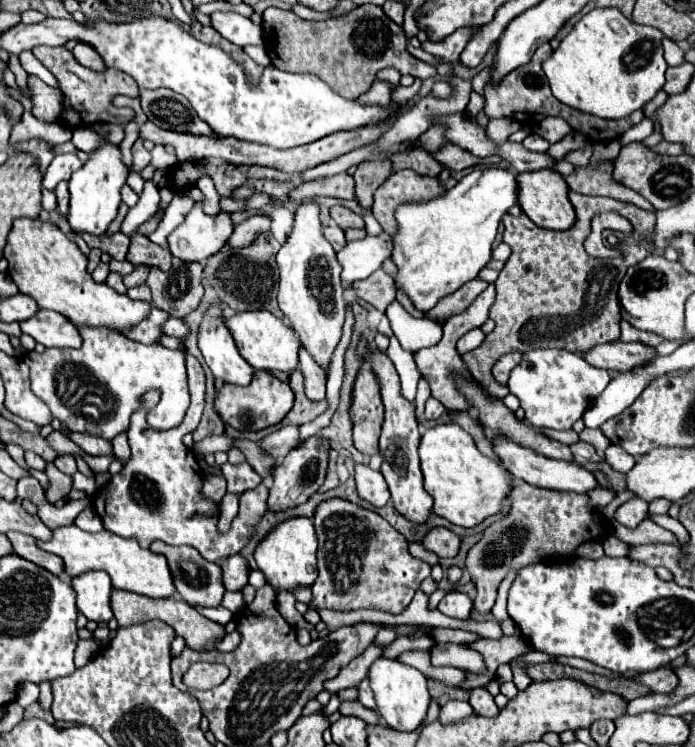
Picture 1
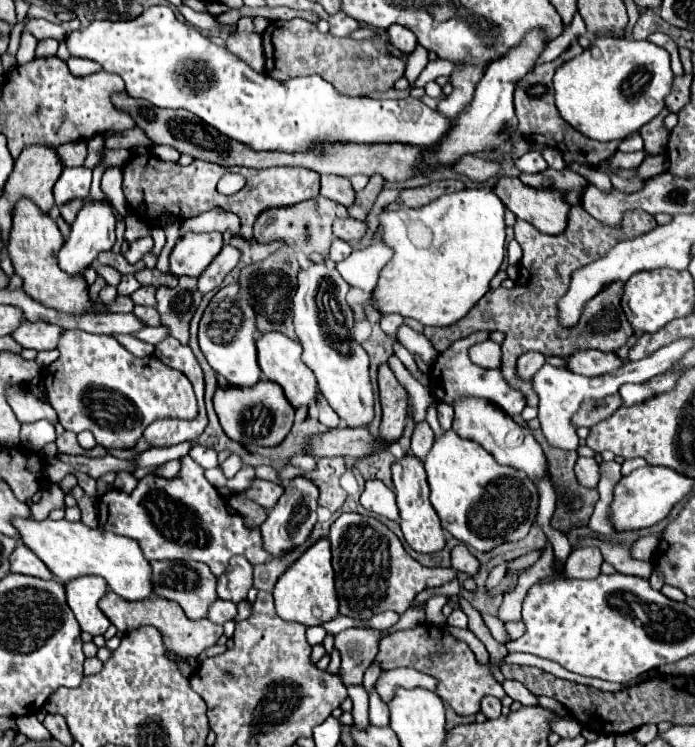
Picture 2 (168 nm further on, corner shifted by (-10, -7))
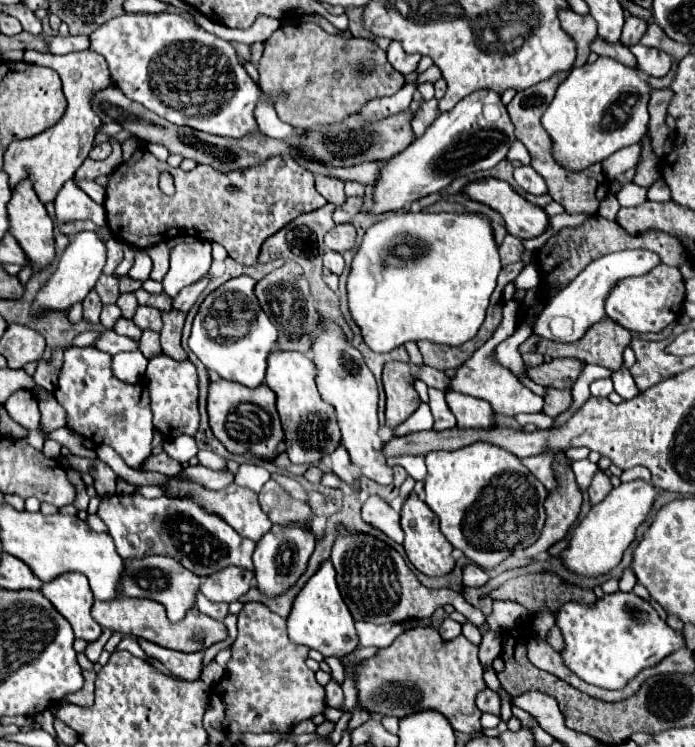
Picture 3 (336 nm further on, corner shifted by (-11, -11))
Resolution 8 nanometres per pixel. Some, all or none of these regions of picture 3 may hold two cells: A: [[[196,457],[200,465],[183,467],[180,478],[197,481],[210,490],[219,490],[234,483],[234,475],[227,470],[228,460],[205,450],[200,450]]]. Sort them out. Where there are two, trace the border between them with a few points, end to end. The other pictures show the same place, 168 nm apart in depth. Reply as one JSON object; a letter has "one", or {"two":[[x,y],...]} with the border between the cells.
{"A":{"two":[[199,465],[215,470],[226,470]]}}

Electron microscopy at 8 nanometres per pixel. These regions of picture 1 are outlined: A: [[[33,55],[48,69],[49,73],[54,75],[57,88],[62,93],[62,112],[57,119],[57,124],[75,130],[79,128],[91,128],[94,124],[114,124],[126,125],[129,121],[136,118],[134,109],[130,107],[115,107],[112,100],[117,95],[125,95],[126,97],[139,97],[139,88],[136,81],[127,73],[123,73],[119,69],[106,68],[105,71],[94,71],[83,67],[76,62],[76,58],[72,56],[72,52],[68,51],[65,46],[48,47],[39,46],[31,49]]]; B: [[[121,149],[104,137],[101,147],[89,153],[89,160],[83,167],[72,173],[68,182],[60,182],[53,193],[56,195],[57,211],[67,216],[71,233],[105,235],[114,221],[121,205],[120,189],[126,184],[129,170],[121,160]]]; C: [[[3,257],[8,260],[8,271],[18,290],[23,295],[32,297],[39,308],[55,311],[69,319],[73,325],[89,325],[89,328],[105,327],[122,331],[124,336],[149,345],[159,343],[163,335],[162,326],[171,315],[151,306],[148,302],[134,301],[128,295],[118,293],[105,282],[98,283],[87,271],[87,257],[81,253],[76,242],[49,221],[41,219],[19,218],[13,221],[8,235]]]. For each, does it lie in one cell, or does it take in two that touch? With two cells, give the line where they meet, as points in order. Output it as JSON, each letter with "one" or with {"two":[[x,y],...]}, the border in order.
{"A":"one","B":{"two":[[67,182],[68,199],[67,215]]},"C":{"two":[[151,306],[147,314],[138,323],[121,330]]}}

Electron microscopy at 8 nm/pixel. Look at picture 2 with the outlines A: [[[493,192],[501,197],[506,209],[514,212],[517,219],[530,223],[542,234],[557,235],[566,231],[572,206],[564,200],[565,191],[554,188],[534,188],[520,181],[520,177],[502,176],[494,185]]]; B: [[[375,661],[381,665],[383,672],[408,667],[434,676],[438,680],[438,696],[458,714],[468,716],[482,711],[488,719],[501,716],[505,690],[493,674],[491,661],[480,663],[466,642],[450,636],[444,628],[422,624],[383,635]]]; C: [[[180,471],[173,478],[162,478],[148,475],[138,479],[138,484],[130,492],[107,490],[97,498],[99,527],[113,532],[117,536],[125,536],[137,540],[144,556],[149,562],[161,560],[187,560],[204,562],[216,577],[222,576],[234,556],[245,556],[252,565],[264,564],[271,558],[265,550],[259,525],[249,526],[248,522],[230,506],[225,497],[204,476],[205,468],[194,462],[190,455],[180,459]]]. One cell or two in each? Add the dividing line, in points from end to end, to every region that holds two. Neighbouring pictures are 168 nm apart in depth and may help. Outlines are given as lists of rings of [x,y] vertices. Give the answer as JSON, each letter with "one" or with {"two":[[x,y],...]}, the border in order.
{"A":"one","B":{"two":[[500,700],[494,695],[486,695],[480,701],[481,710]]},"C":"one"}

